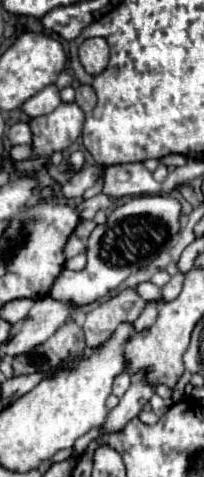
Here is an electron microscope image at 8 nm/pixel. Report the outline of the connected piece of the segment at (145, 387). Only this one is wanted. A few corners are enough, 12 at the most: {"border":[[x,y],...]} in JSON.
{"border":[[144,373],[132,375],[132,385],[110,411],[104,431],[122,431],[154,393]]}

